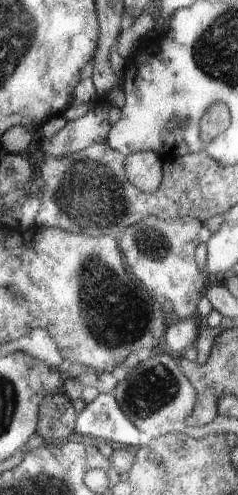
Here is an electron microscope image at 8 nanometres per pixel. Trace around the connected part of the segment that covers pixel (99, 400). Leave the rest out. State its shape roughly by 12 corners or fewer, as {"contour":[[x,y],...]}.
{"contour":[[113,391],[78,414],[75,432],[140,447],[139,429]]}

